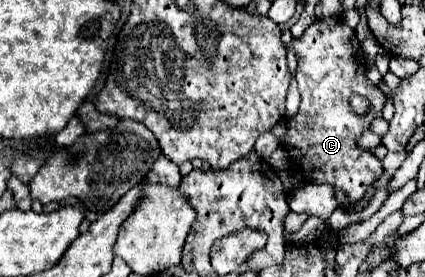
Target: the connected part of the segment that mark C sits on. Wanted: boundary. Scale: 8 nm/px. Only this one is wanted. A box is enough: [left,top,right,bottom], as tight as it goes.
[277,16,385,204]

